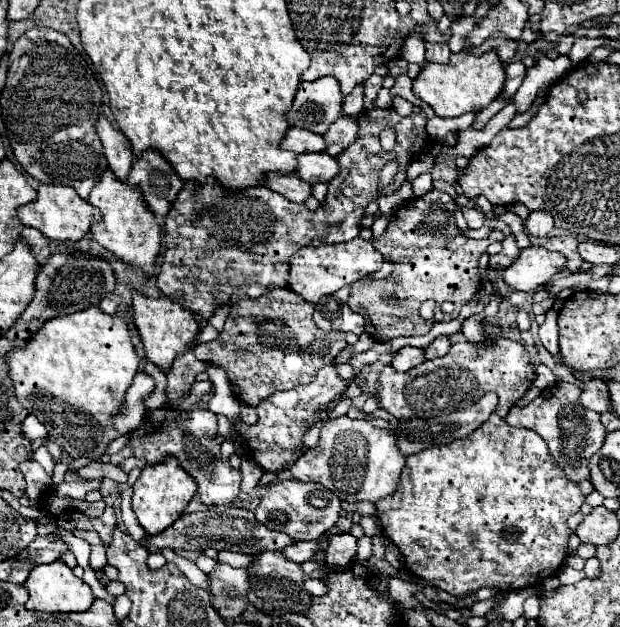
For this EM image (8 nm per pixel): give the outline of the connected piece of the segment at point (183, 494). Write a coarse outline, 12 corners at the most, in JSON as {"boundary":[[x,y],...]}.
{"boundary":[[176,461],[148,465],[132,509],[148,535],[184,513],[196,483]]}

